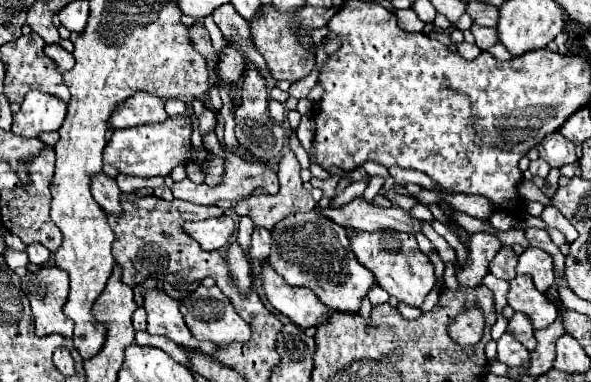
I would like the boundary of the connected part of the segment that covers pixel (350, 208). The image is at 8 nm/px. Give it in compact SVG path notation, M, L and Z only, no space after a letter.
M356 197L348 205L342 207L326 207L322 215L334 219L342 227L352 227L356 231L378 231L378 229L394 229L394 231L408 231L418 233L420 221L414 219L408 211L398 207L374 207L364 199Z

